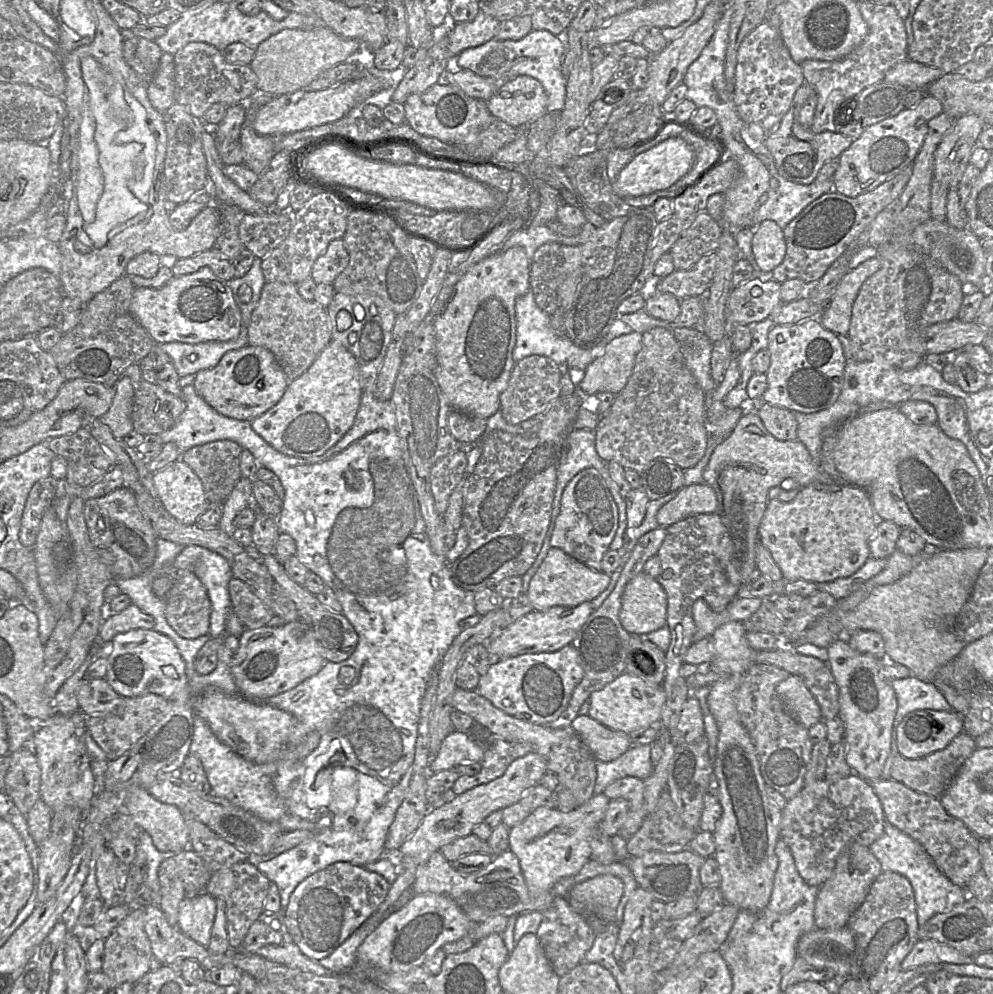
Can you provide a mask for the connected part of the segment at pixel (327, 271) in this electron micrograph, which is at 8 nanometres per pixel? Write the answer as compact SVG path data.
M343 239L333 240L329 243L326 252L313 264L311 277L316 284L333 285L348 264L349 253Z

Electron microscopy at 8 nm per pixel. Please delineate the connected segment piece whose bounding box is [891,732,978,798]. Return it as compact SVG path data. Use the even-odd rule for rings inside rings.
M960 733L944 749L936 751L920 759L908 759L898 755L893 762L891 778L905 786L935 798L940 798L951 785L965 761L977 749L975 739Z

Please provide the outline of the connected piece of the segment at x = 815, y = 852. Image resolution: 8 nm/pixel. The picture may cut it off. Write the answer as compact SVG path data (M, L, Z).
M855 773L839 780L823 778L803 786L781 812L780 840L789 847L800 876L815 887L821 887L831 877L838 856L848 844L857 842L870 847L882 836L886 822L871 783Z

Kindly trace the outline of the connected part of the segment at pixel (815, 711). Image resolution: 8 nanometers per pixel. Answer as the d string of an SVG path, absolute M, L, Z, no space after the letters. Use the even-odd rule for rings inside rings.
M791 674L776 686L776 693L791 717L805 728L808 729L822 720L819 704L806 687L803 677Z

